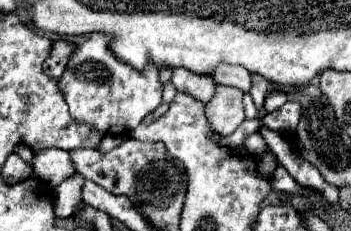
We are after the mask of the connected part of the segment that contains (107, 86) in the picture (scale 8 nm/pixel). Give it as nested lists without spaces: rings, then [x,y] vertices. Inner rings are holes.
[[[94,33],[78,43],[78,49],[58,81],[70,107],[70,115],[108,135],[126,135],[126,131],[136,127],[162,103],[162,83],[156,65],[148,65],[144,73],[136,73],[136,69],[124,65],[124,61],[116,61],[116,57],[108,53],[108,37],[104,37],[104,33]]]

